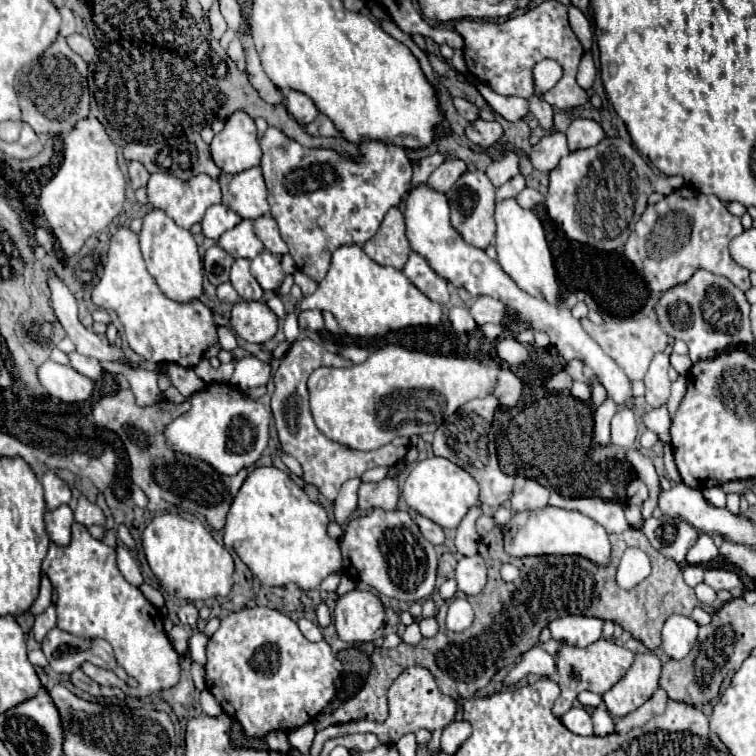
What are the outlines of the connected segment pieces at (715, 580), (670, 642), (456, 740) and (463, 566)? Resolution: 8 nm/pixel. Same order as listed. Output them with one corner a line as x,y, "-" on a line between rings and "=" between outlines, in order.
705,570
705,584
709,584
713,590
733,590
741,586
739,576
729,570
=
673,614
663,626
663,650
669,658
681,660
685,658
697,642
697,624
687,616
=
453,720
445,730
443,730
443,736
441,736
441,750
449,752
449,754
455,754
457,748
469,738
471,734
471,728
465,720
=
479,554
461,558
457,562
457,568
455,568
457,590
465,592
467,596
479,594
485,586
485,580
487,580
487,566

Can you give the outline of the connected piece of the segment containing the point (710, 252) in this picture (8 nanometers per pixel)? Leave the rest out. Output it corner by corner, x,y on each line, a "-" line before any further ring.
681,188
661,202
647,206
645,216
635,224
633,236
625,244
625,256
643,274
651,292
661,298
667,290
687,282
697,270
709,270
713,274
725,276
739,290
747,292
749,272
733,264
729,256
731,238
743,232
741,218
733,216
727,206
717,196
705,196
691,188

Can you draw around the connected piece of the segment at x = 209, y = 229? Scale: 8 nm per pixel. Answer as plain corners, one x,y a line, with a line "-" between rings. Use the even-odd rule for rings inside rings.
215,204
213,208
209,208
203,216
203,234
205,238
211,238
211,240
219,240
219,236
227,230
231,230
233,226
237,226
241,222
241,218
227,206
223,204

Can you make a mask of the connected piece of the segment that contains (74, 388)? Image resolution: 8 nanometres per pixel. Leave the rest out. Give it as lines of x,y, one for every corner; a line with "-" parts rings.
45,360
37,368
37,378
49,396
63,402
81,402
93,394
93,380
81,376
71,366
63,366
51,360

